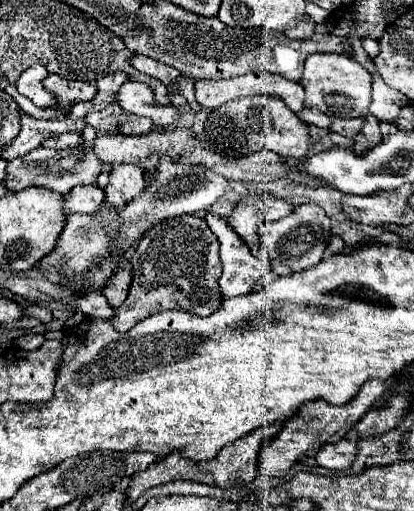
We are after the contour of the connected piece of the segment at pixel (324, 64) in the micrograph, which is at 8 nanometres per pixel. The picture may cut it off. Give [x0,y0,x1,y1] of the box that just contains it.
[301,54,371,118]

